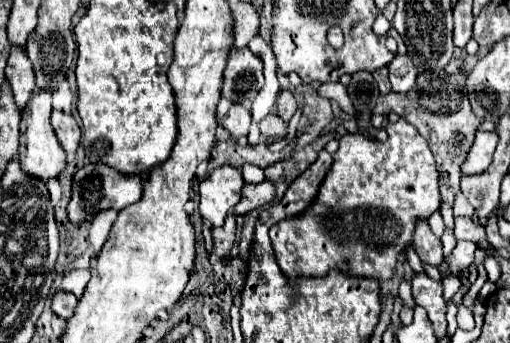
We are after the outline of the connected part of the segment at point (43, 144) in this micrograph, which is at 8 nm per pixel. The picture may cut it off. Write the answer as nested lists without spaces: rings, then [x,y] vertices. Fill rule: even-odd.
[[[39,91],[33,95],[27,111],[21,115],[21,147],[19,147],[19,163],[23,171],[43,183],[49,179],[57,179],[63,169],[67,167],[67,155],[63,147],[59,147],[59,141],[55,139],[53,127],[49,123],[51,115],[51,93],[49,91]]]

